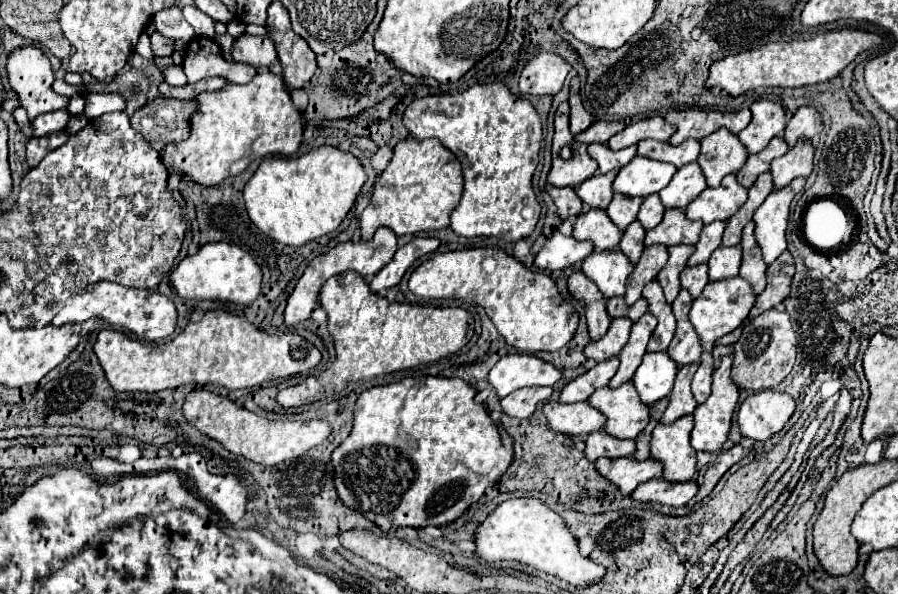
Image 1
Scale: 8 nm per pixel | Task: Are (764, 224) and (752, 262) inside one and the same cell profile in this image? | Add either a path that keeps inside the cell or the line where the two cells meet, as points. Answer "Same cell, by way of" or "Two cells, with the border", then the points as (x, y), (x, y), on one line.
Two cells, with the border (752, 221), (755, 225), (754, 237), (756, 243), (759, 245), (760, 251), (762, 252), (763, 260), (766, 262), (766, 265), (768, 265)

